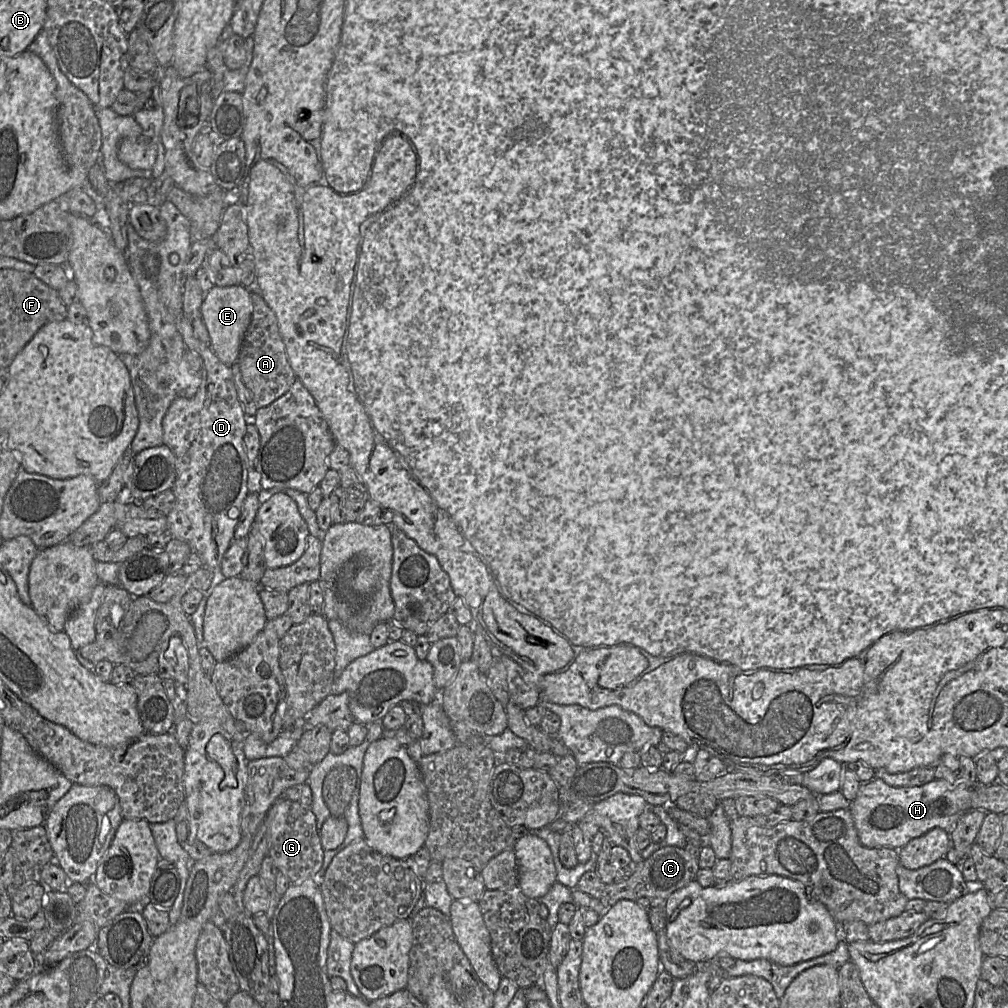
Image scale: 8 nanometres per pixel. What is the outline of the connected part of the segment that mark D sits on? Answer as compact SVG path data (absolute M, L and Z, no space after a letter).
M183 312L176 319L176 327L186 349L198 353L202 358L202 381L193 397L176 397L162 420L163 443L173 452L176 465L176 478L172 486L176 500L174 508L166 516L167 534L169 537L188 543L201 558L202 567L219 573L222 557L234 540L234 531L241 514L241 507L249 493L248 467L243 445L247 423L237 397L230 365L222 363L211 347L195 336L191 321L184 316Z

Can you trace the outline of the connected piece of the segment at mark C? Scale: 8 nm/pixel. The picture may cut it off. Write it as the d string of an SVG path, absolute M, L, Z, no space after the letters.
M665 846L636 865L636 869L622 882L607 884L600 900L607 906L613 906L621 899L637 901L641 897L667 899L674 891L683 888L696 878L700 869L699 862L684 848Z

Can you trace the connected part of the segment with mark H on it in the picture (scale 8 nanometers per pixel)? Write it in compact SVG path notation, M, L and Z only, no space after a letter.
M874 777L868 782L861 782L856 798L850 802L849 810L862 845L899 850L911 839L935 827L951 830L956 821L971 810L973 788L954 786L939 779L921 786L894 787Z

